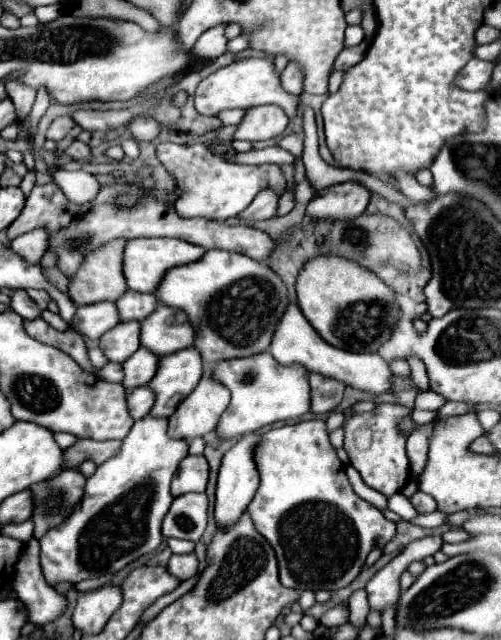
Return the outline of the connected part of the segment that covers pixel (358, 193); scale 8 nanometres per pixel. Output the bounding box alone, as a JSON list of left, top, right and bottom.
[307,182,371,220]

